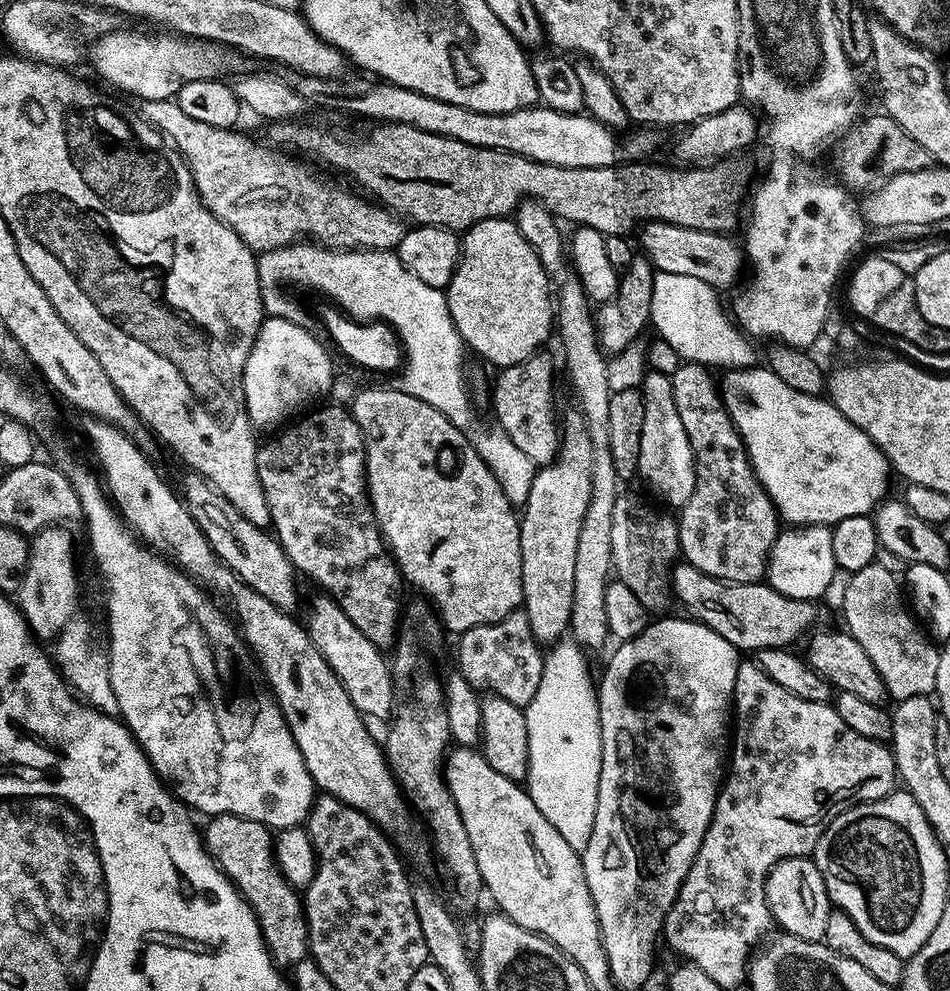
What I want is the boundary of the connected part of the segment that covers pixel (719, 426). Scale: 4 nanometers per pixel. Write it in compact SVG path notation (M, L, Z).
M681 363L681 368L676 373L671 373L671 379L674 390L675 405L678 406L679 417L682 418L682 425L686 428L686 434L689 435L690 448L693 451L693 466L696 467L696 485L694 492L690 495L689 501L679 509L678 527L680 530L680 550L683 559L689 564L698 566L698 570L702 570L706 574L710 574L719 580L729 580L732 584L755 584L765 579L768 570L768 555L774 546L777 536L782 531L782 521L776 514L776 508L772 505L772 499L766 494L766 490L758 482L758 478L752 469L752 463L748 460L748 449L744 447L742 438L738 434L738 430L732 425L732 419L727 408L724 407L724 399L720 397L720 390L717 381L712 380L713 374L705 365L697 363Z

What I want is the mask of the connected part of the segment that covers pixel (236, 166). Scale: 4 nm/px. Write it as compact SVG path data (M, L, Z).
M175 99L146 100L143 101L142 108L145 118L149 120L147 123L157 128L170 141L172 147L184 155L184 161L188 163L188 169L196 183L200 201L219 220L226 222L226 226L233 228L253 252L259 254L275 248L286 248L301 238L333 250L374 252L394 250L402 242L406 224L401 217L383 204L365 198L359 191L351 187L343 188L336 180L327 180L323 176L325 173L317 170L311 163L267 143L259 144L236 128L215 128L207 122L197 122L190 118L190 114L183 112L182 106L178 106Z

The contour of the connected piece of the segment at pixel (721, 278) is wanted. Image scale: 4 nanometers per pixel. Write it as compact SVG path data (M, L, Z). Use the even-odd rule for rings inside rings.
M661 220L647 221L639 232L639 251L648 257L655 271L700 278L702 282L708 283L710 287L717 290L723 290L727 284L734 283L740 276L740 267L745 267L746 264L741 245L737 241L735 244L731 240L733 237L728 234L694 230Z

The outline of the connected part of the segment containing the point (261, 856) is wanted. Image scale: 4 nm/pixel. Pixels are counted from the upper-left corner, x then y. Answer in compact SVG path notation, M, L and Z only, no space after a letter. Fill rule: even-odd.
M234 814L213 816L207 823L208 825L202 828L204 846L207 848L208 853L212 855L216 865L236 885L236 891L252 907L252 913L256 915L260 933L264 939L264 944L268 947L268 953L272 955L272 961L281 969L295 969L296 964L302 962L309 955L308 927L304 917L301 893L289 884L288 880L280 872L280 867L276 865L273 829L267 828L262 822L243 820Z

